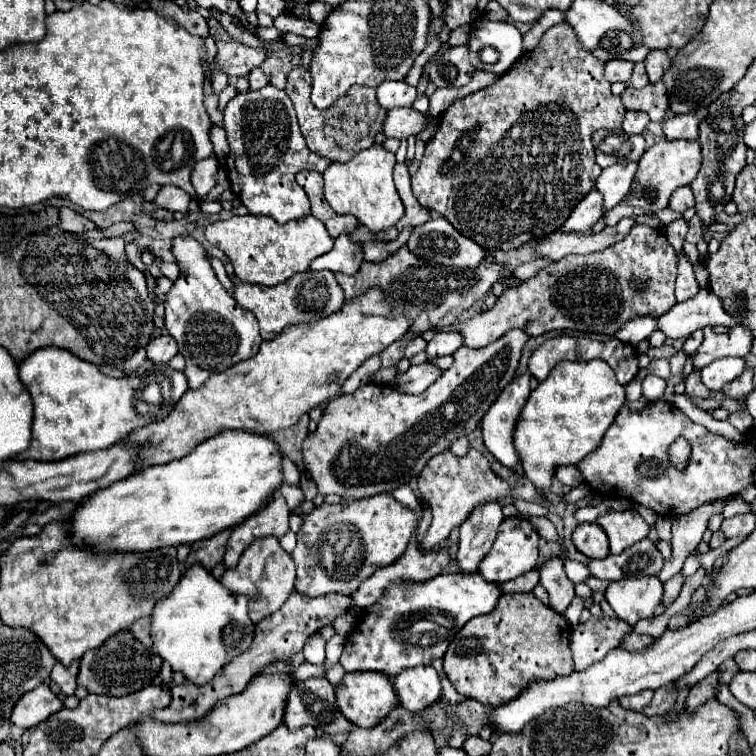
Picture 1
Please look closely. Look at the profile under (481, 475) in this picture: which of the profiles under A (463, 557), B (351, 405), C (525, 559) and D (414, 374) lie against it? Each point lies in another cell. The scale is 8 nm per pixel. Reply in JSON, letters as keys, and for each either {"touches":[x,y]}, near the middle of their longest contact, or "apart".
{"A":{"touches":[479,508]},"B":{"touches":[430,459]},"C":"apart","D":"apart"}

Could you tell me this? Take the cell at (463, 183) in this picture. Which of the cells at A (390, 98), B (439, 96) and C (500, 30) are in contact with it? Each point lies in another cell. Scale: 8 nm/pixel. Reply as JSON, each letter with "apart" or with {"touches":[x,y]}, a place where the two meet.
{"A":"apart","B":{"touches":[443,110]},"C":{"touches":[511,66]}}

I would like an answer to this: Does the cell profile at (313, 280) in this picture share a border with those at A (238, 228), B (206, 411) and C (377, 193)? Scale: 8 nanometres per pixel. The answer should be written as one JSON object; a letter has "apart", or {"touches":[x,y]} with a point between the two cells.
{"A":{"touches":[275,284]},"B":{"touches":[304,323]},"C":"apart"}

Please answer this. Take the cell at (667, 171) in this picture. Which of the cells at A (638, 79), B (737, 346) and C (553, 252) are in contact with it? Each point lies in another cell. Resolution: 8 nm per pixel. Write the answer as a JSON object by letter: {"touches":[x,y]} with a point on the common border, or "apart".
{"A":"apart","B":"apart","C":{"touches":[619,220]}}

